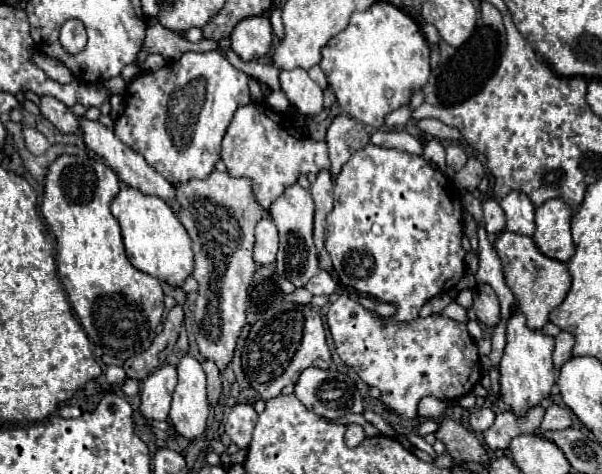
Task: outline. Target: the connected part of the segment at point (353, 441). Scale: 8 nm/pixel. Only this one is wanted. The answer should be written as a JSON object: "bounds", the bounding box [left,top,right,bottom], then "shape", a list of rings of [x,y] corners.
{"bounds":[345,424,365,448],"shape":[[[349,424],[347,434],[345,434],[345,444],[347,444],[349,448],[355,448],[355,446],[359,446],[363,440],[365,440],[363,428],[361,428],[359,424]]]}

